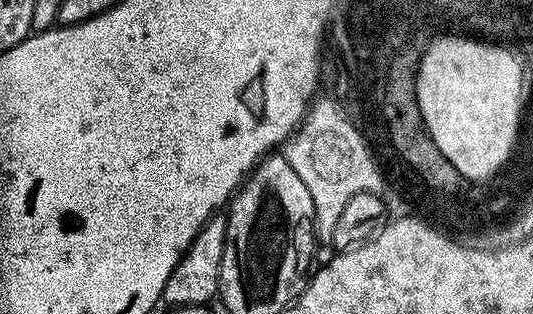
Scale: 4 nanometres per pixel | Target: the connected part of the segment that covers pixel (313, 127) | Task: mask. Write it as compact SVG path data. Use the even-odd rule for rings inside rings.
M318 97L310 105L300 127L286 141L283 155L310 191L311 200L315 204L314 235L320 245L332 243L335 225L343 214L343 207L355 194L380 195L383 192L383 176L375 162L376 157L371 153L361 131L342 114L332 97Z

